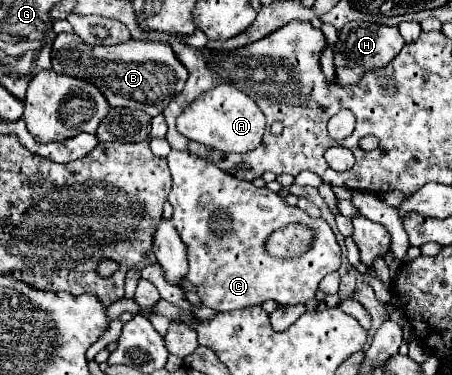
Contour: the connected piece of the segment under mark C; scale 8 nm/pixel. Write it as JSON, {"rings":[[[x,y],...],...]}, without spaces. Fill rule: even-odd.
{"rings":[[[170,151],[168,167],[172,173],[172,191],[168,195],[170,205],[174,205],[172,223],[188,249],[188,263],[190,271],[186,279],[198,289],[198,295],[206,307],[216,311],[234,311],[246,309],[252,305],[262,305],[264,301],[272,299],[282,305],[298,305],[312,299],[318,291],[318,283],[332,271],[340,267],[340,245],[324,219],[312,219],[302,209],[290,207],[278,193],[270,191],[268,187],[258,189],[248,181],[240,181],[230,173],[216,167],[212,161],[206,161],[188,151]],[[290,223],[306,225],[314,231],[312,245],[302,257],[272,257],[264,251],[264,241],[278,229],[284,229]]]}

